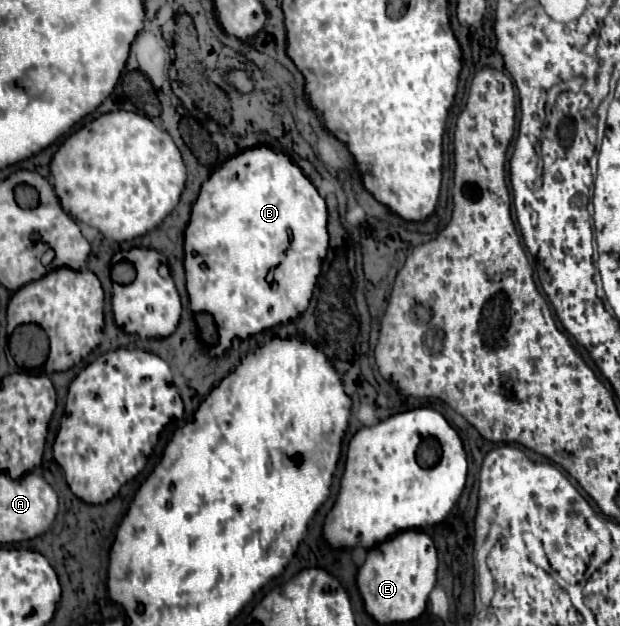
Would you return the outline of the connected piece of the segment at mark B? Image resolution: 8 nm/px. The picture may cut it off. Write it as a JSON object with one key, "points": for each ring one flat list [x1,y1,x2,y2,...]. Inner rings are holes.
{"points":[[256,146,230,158,202,184,190,224,184,232,184,269,190,308,194,312,210,312,218,324,220,344,212,348,212,356,222,356,232,346,234,338,246,340,250,334,258,334,260,310,270,314,266,330,280,322,290,322,306,310,328,250,326,218,326,202,314,184,288,156,266,146],[222,242,234,242,240,244,240,248,232,248,232,252,222,250],[270,270,274,274,272,282,266,280]]}

